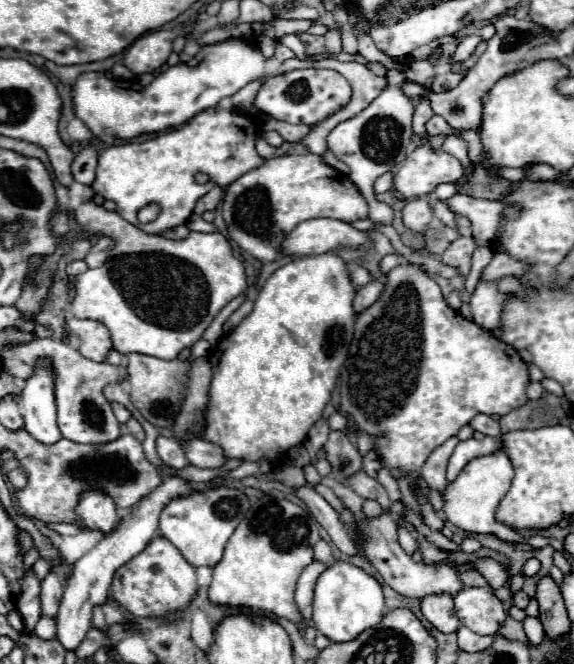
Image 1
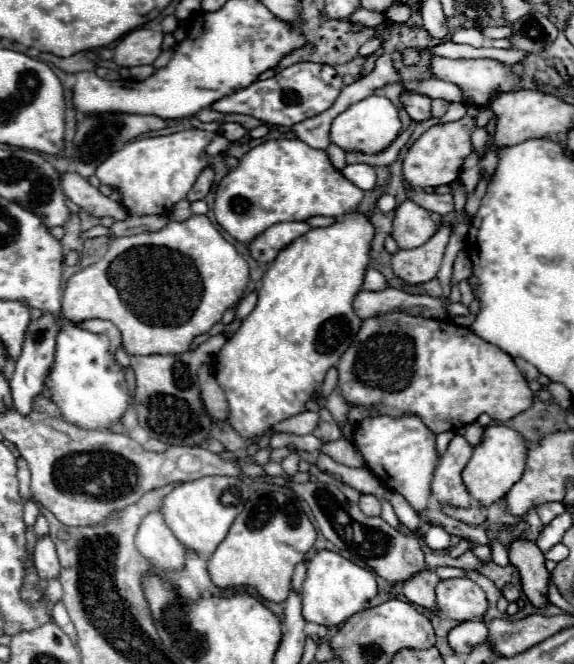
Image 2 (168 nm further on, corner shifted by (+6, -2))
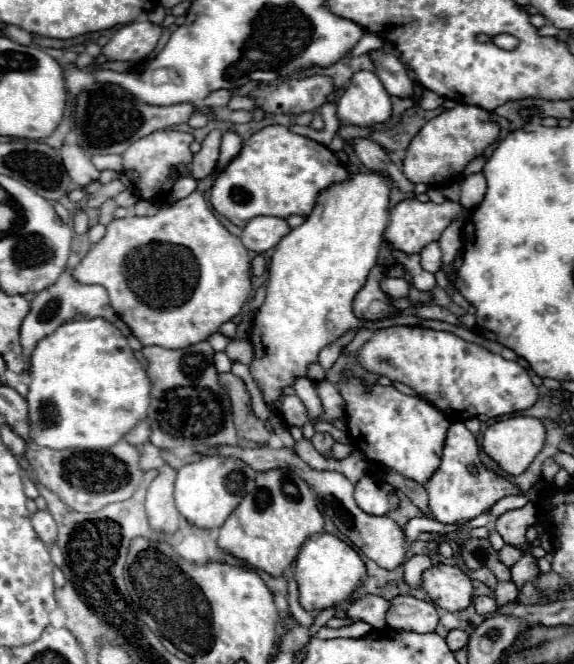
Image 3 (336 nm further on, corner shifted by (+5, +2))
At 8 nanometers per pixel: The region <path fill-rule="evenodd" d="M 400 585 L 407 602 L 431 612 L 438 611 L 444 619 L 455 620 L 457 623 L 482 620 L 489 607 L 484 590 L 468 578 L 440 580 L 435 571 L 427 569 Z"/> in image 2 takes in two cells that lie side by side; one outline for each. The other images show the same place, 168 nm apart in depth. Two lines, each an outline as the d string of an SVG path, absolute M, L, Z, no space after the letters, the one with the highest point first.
M427 569L400 585L407 602L411 602L415 606L421 606L431 612L436 612L438 611L436 599L438 583L440 583L440 578L438 578L436 572Z
M468 578L440 580L436 599L439 614L457 623L482 620L489 607L484 590Z

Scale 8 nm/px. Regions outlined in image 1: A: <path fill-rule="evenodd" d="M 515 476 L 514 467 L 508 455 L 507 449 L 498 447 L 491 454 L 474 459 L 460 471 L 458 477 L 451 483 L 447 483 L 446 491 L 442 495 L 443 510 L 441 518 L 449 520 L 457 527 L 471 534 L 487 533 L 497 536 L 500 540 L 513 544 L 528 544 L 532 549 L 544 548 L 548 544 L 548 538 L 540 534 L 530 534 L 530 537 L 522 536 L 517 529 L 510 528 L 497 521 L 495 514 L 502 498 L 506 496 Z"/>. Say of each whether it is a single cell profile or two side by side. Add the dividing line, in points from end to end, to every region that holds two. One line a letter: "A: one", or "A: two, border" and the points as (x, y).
A: one

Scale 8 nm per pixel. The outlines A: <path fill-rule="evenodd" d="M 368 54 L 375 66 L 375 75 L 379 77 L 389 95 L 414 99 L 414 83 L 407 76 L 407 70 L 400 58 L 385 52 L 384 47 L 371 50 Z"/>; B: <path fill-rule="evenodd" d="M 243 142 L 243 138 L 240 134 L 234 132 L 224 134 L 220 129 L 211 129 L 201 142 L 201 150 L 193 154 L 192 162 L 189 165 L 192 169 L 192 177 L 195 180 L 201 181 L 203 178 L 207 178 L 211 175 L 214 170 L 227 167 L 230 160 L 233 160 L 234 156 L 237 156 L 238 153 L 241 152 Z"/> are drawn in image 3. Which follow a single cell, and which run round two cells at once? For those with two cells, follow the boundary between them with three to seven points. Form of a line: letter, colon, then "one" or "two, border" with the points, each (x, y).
A: one
B: two, border (223, 133), (215, 165), (216, 169)

